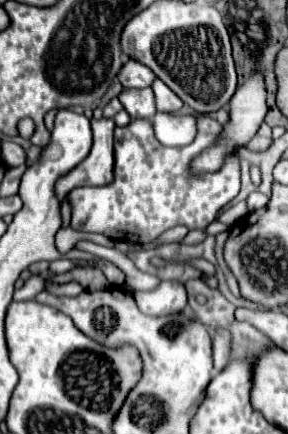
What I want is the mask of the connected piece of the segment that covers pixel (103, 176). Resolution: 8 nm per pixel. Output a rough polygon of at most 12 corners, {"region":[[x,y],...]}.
{"region":[[92,120],[94,144],[54,188],[60,207],[76,186],[114,180],[114,120]]}

